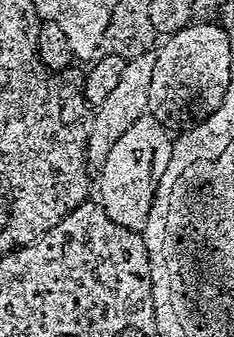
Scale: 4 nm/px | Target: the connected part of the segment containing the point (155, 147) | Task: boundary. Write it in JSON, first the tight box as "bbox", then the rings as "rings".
{"bbox":[99,115,174,231],"rings":[[[145,115],[129,127],[114,143],[113,150],[99,168],[100,197],[99,204],[116,223],[137,231],[143,230],[150,215],[150,207],[156,202],[156,192],[162,183],[162,175],[166,175],[166,167],[172,158],[174,137],[162,122]]]}

